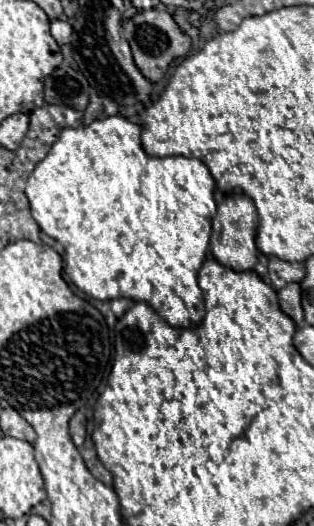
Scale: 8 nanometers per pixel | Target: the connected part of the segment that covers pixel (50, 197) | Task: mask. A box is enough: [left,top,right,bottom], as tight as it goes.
[25,115,216,329]

